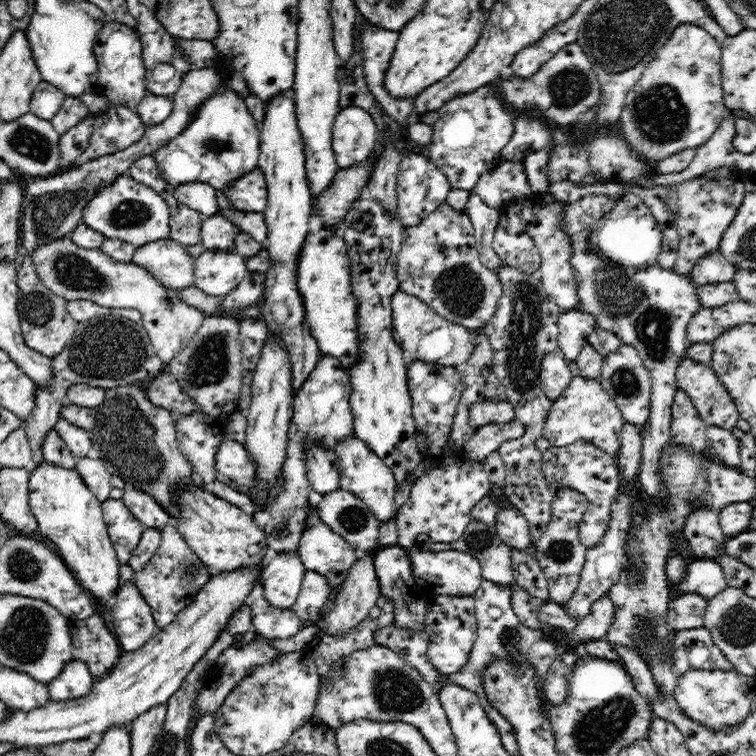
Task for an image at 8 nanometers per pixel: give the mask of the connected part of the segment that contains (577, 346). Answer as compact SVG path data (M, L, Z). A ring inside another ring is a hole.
M564 310L558 318L559 333L557 338L558 349L567 361L575 361L587 336L597 330L594 316L581 310Z

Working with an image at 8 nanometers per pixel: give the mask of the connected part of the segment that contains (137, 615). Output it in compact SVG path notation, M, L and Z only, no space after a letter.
M126 582L118 588L112 602L114 636L123 652L138 650L160 628L156 626L150 605L143 599L138 587Z

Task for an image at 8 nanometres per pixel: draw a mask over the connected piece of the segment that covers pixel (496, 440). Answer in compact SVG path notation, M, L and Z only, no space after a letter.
M514 419L507 423L490 423L476 429L470 440L463 445L466 455L482 462L490 452L498 450L502 442L519 439L525 426Z

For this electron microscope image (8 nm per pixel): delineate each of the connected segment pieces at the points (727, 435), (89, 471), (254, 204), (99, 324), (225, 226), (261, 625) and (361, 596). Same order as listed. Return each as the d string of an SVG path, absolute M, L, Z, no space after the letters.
M707 426L706 440L712 450L713 457L728 467L740 464L739 439L723 428Z
M94 454L89 457L82 458L78 462L78 473L82 477L84 484L94 493L94 496L103 503L110 499L110 490L112 485L110 477L115 473L102 460L96 458Z
M257 166L242 176L238 181L233 182L233 186L227 189L225 196L231 200L234 209L245 212L263 212L267 206L267 185L264 173Z
M98 316L79 323L74 336L70 338L66 348L52 358L52 382L48 386L37 386L34 394L36 406L30 412L30 418L23 424L33 460L28 468L46 462L41 452L41 444L46 433L58 422L62 404L66 401L67 390L75 384L88 384L93 387L110 389L124 385L147 383L153 377L165 371L166 364L157 355L150 339L147 337L144 324L134 323L126 317Z
M219 212L214 216L204 218L201 227L201 243L206 251L232 250L235 246L236 234L236 227Z
M264 597L250 604L255 632L266 639L292 638L302 628L299 616L290 609L272 606Z
M373 552L359 553L360 557L354 562L346 580L341 584L341 589L336 592L336 598L330 612L324 614L317 622L317 628L326 635L338 636L350 628L356 628L381 597L380 585L374 568Z

